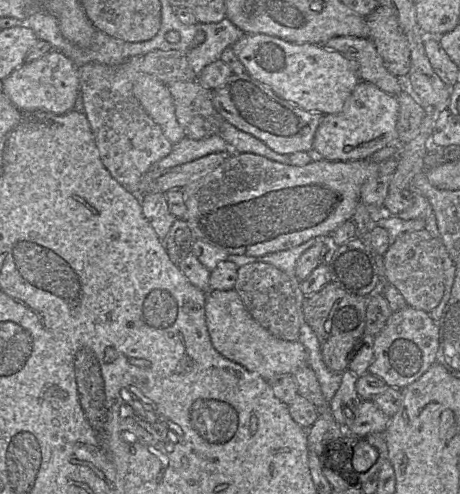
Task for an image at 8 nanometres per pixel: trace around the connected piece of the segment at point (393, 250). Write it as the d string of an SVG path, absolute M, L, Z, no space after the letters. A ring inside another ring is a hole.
M426 230L405 232L399 235L384 254L384 276L405 299L407 306L432 311L444 294L444 270L440 257L441 239L435 239Z

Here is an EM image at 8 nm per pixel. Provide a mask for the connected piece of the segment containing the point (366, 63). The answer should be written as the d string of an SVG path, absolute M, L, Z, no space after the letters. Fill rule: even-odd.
M339 36L331 38L322 46L354 61L358 65L361 81L372 83L395 97L406 90L405 83L387 70L376 46L369 38Z

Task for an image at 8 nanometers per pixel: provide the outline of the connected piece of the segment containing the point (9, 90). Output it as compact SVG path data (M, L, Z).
M55 49L35 61L23 63L2 82L6 96L22 112L47 111L57 115L68 113L74 110L79 91L78 67Z

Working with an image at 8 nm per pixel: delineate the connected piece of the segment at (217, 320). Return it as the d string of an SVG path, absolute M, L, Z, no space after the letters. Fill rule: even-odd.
M234 288L208 291L205 316L214 348L224 357L265 380L279 374L294 375L308 365L308 352L304 345L299 340L286 341L273 336L251 316Z

